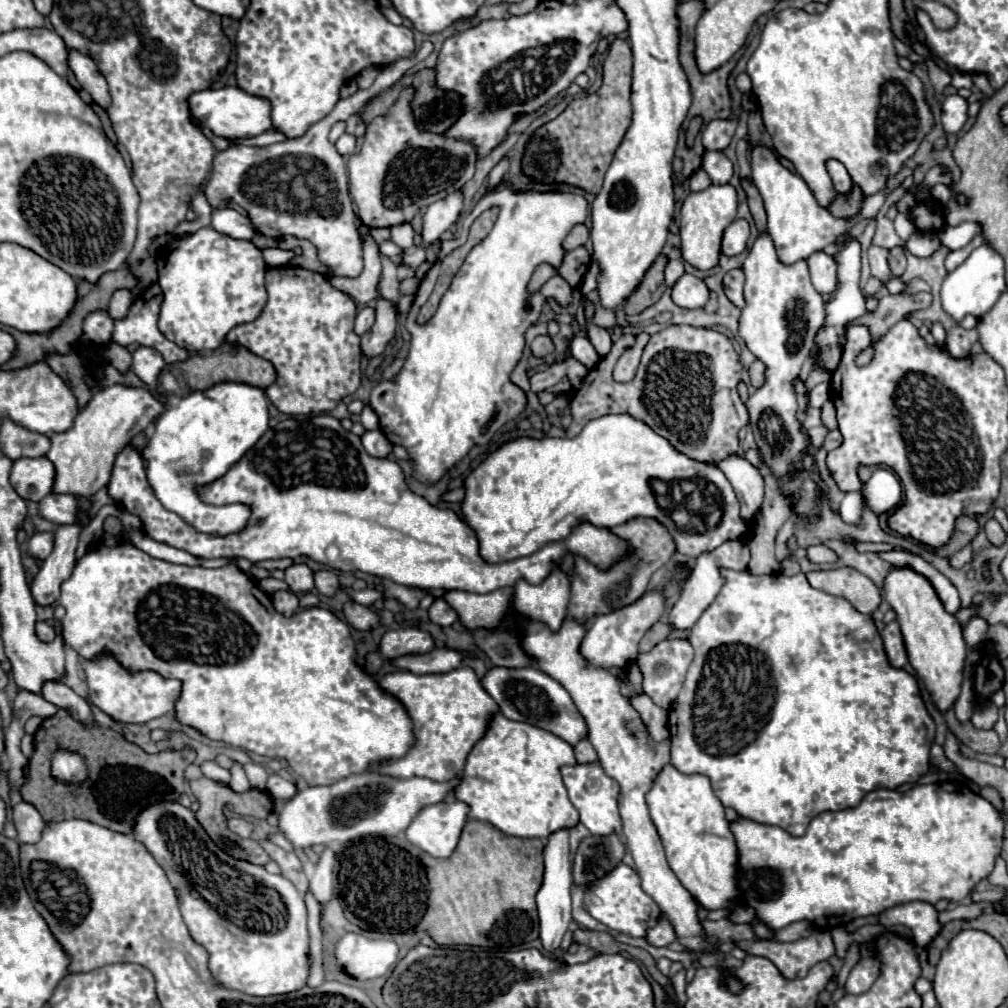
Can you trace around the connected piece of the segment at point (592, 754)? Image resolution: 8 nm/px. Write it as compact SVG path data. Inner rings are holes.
M583 740L575 746L575 758L579 764L591 764L591 762L597 762L597 752L589 740Z

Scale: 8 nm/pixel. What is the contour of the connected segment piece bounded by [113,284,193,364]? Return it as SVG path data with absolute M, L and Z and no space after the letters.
M157 284L147 286L137 300L131 304L129 312L125 318L115 322L113 330L113 340L119 342L121 346L149 346L155 348L167 364L171 362L183 362L193 352L183 350L173 342L171 350L171 340L167 340L159 328L157 328L157 318L159 318L159 306L163 302L163 292Z

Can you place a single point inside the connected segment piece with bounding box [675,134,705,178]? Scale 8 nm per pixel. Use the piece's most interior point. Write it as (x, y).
(692, 159)

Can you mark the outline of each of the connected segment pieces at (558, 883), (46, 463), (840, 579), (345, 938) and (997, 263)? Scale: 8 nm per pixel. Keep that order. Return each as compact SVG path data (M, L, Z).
M559 830L551 834L545 846L545 878L543 886L537 892L537 910L541 922L541 942L547 952L553 952L561 946L565 932L571 928L571 862L569 862L569 830Z
M19 458L13 462L11 486L15 492L25 498L39 502L53 490L55 466L49 458Z
M835 568L827 572L807 572L813 588L849 600L859 612L871 614L881 604L879 588L861 572L853 568Z
M345 932L335 942L333 956L349 976L373 980L395 968L399 946L393 940L371 940L355 932Z
M981 244L977 250L971 252L971 256L953 272L947 274L943 286L941 286L941 304L943 310L955 320L961 322L965 316L981 318L987 314L993 304L999 300L999 296L1007 290L1005 286L1005 274L1003 274L1003 258L995 254L987 244Z

